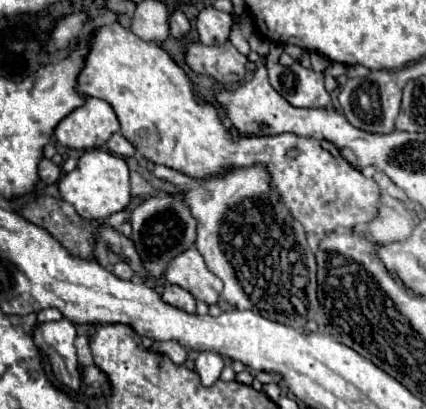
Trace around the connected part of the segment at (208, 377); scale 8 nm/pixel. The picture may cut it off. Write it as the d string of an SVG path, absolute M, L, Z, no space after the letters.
M202 351L196 359L196 373L200 375L204 387L210 387L214 381L218 381L222 367L224 367L224 359L214 351Z

